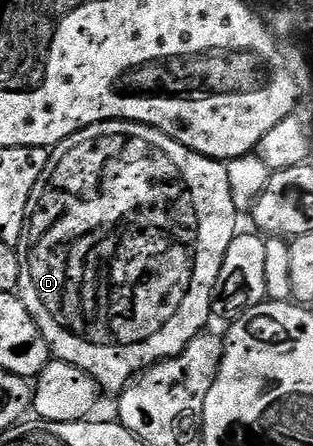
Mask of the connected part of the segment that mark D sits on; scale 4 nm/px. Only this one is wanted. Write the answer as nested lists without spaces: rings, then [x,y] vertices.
[[[127,120],[93,124],[54,145],[48,166],[40,174],[28,198],[26,226],[16,245],[20,266],[16,295],[24,302],[28,314],[32,314],[36,326],[42,331],[51,353],[57,359],[84,370],[98,383],[103,393],[121,393],[139,372],[146,371],[162,360],[180,355],[188,342],[201,336],[209,325],[206,323],[212,320],[214,287],[220,278],[220,266],[224,266],[224,254],[228,254],[228,246],[232,246],[239,231],[238,216],[240,209],[232,202],[232,186],[228,186],[228,170],[223,161],[196,154],[188,150],[188,146],[180,146],[180,142],[168,138],[168,134],[150,128],[147,124],[133,124]]]

